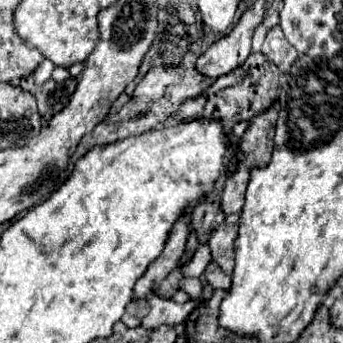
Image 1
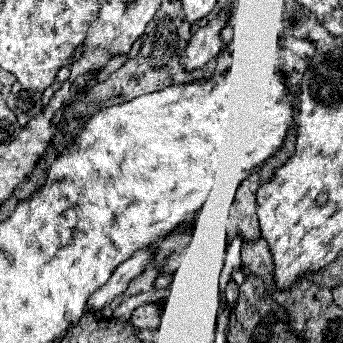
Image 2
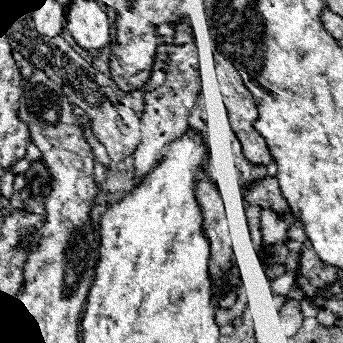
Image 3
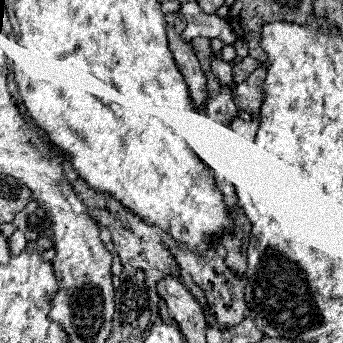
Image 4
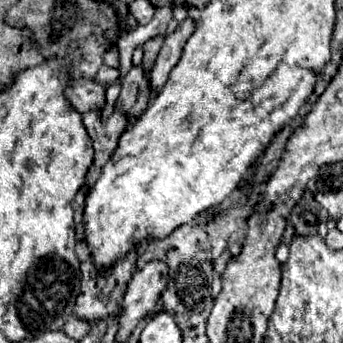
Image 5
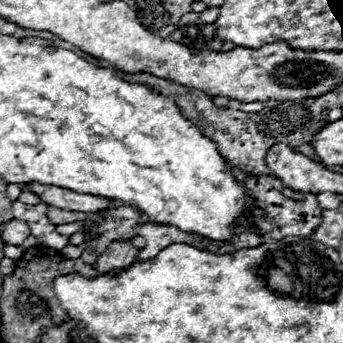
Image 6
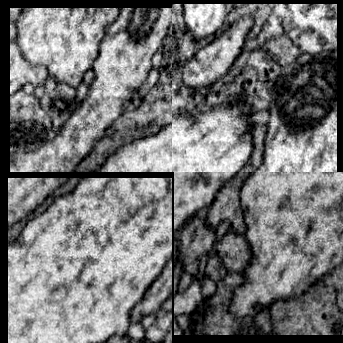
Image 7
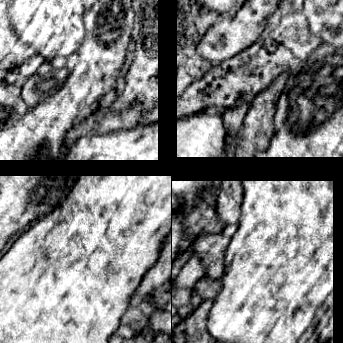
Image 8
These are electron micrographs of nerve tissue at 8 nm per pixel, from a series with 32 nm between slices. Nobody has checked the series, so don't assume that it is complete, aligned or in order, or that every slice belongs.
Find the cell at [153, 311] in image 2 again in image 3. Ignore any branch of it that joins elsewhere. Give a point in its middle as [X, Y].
[291, 320]

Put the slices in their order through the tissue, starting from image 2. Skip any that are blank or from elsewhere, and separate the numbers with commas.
2, 5, 7, 6, 4, 1, 8, 3

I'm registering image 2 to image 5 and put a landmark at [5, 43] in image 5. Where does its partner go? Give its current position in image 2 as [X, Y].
[302, 323]

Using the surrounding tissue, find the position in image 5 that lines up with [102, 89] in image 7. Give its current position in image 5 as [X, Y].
[267, 242]

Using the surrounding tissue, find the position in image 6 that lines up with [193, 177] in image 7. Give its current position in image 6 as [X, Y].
[167, 195]

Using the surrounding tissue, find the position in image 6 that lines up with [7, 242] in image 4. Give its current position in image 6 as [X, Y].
[209, 5]

